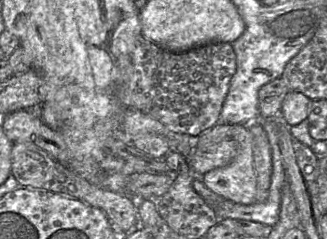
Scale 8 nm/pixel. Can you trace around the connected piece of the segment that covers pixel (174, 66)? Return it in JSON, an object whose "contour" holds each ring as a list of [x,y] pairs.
{"contour":[[[140,35],[131,54],[131,63],[115,83],[113,95],[126,109],[144,112],[174,132],[198,136],[219,122],[236,67],[232,43],[208,43],[185,52],[171,52]]]}

